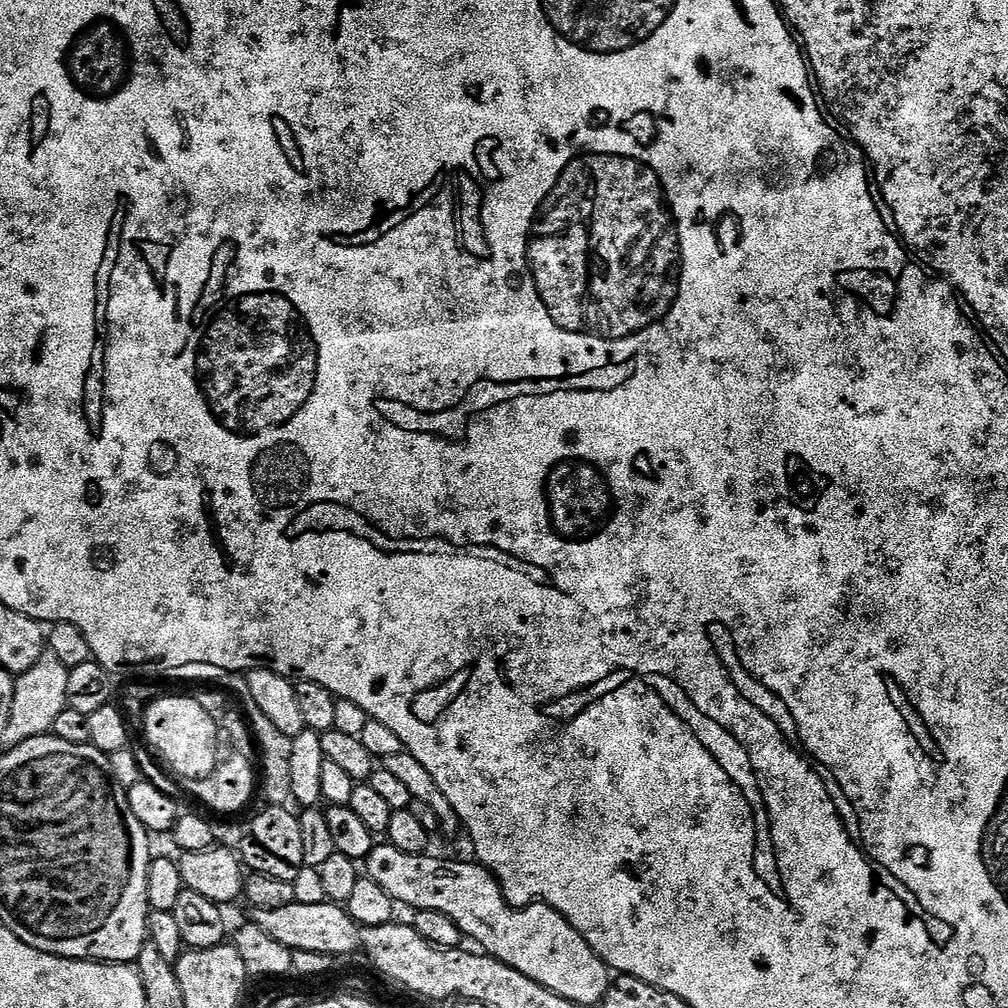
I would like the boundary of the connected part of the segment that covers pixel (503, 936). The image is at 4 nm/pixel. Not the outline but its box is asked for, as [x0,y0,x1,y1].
[366,842,610,1006]

